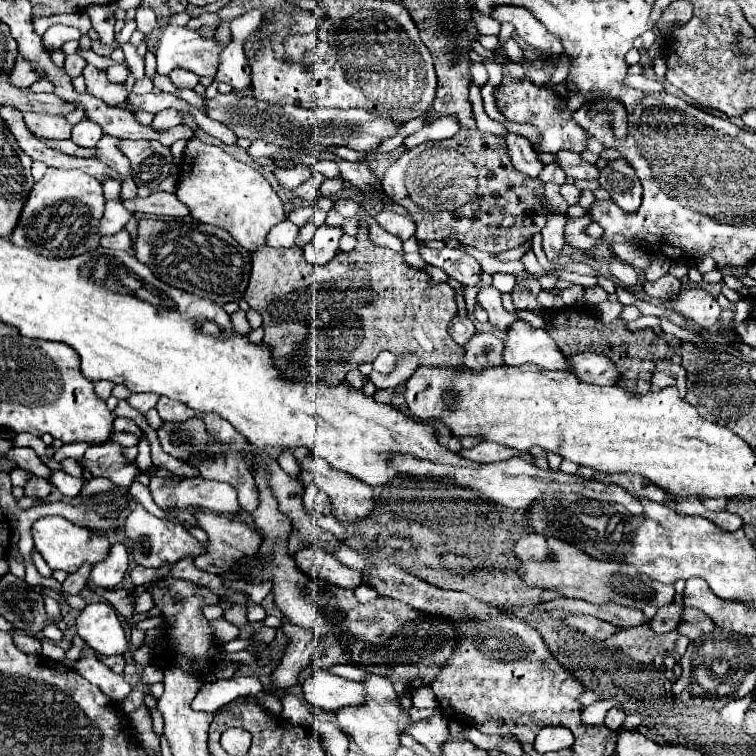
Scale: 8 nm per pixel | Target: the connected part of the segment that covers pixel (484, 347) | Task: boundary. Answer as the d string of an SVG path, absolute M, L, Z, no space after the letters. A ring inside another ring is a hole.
M476 333L464 347L464 365L470 369L488 369L504 365L504 341L494 333Z

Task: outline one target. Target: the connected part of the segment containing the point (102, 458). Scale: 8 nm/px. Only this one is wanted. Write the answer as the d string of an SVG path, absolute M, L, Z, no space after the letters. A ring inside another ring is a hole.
M104 443L104 445L92 445L86 455L82 465L94 475L94 477L106 477L112 483L120 485L120 487L128 487L134 477L138 477L140 473L150 473L156 467L152 465L146 471L140 471L136 461L126 459L124 455L124 447L120 443Z

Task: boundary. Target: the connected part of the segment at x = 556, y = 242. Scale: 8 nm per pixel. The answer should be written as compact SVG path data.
M536 195L542 201L542 209L546 211L546 227L542 229L544 239L544 253L550 261L554 261L560 255L560 249L564 247L564 225L568 217L564 213L550 213L550 205L546 203L544 195Z

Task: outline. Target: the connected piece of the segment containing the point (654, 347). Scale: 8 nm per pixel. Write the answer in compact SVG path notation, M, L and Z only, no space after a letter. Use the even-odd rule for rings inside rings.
M516 283L514 291L512 291L512 299L514 299L514 307L516 309L526 309L532 311L536 315L540 315L544 319L544 323L548 325L548 333L552 335L552 339L556 341L556 345L560 345L560 351L568 353L568 355L576 355L576 353L584 353L584 351L604 351L610 359L618 361L618 367L622 369L622 387L626 385L630 391L636 393L644 393L650 389L650 377L654 371L654 363L662 357L674 357L674 347L658 337L652 329L642 329L640 333L632 333L626 329L626 321L616 319L612 323L604 323L594 307L590 305L580 305L580 307L564 307L564 309L546 309L538 303L538 297L526 289L524 285ZM640 335L640 339L638 339Z

